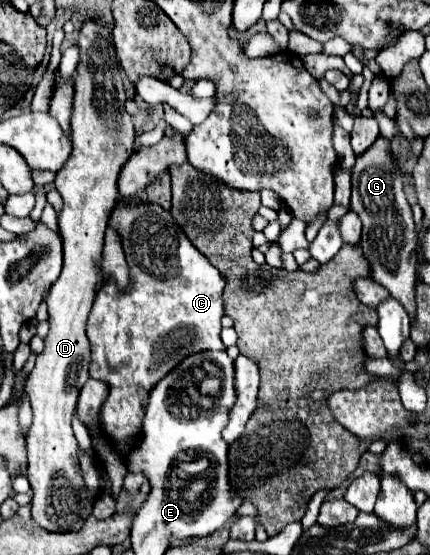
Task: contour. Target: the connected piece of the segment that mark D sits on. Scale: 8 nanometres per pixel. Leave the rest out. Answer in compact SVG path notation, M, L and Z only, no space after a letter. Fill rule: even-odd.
M85 21L79 33L81 61L75 77L73 99L73 153L57 173L55 187L63 197L57 223L63 239L63 271L47 297L49 333L45 353L37 356L35 369L25 384L33 418L29 429L29 483L33 489L33 519L45 531L75 531L91 515L85 483L77 461L77 441L71 429L71 415L85 381L89 379L91 347L85 335L87 315L95 301L97 283L103 279L99 261L103 257L105 229L117 205L117 179L123 165L133 155L135 125L125 111L125 89L117 69L109 29L99 21ZM63 293L63 297L55 295Z

